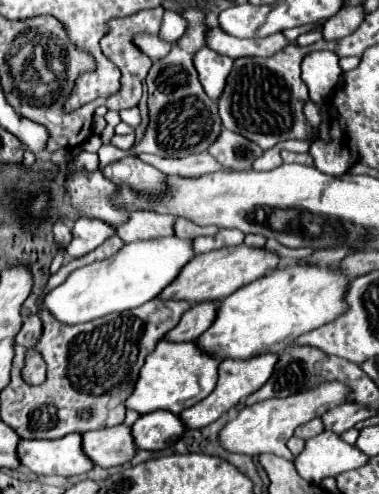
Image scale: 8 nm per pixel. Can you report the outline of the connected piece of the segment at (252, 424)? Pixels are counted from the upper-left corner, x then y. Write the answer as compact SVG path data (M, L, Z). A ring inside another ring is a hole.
M322 382L316 388L310 388L300 394L292 394L288 398L270 398L264 402L256 402L238 412L238 418L230 420L220 434L220 442L228 452L240 452L250 456L260 456L264 452L272 452L286 460L294 462L295 456L286 448L288 438L294 430L314 418L322 418L324 412L342 406L348 402L348 386L344 382Z

